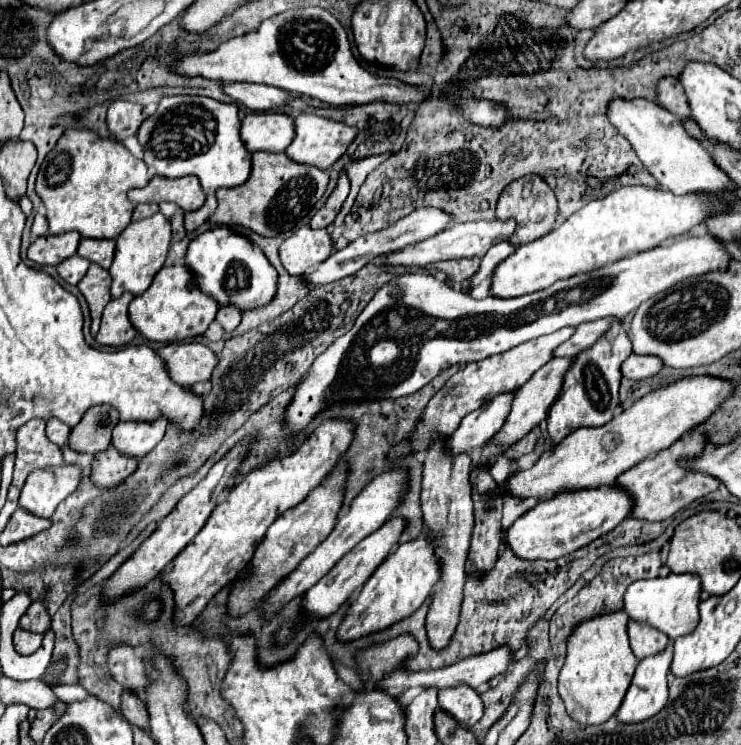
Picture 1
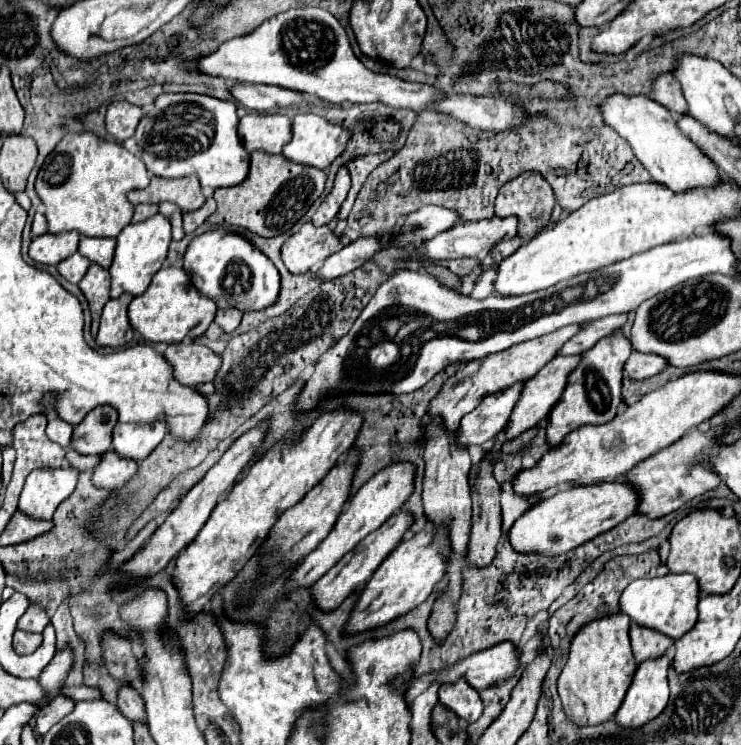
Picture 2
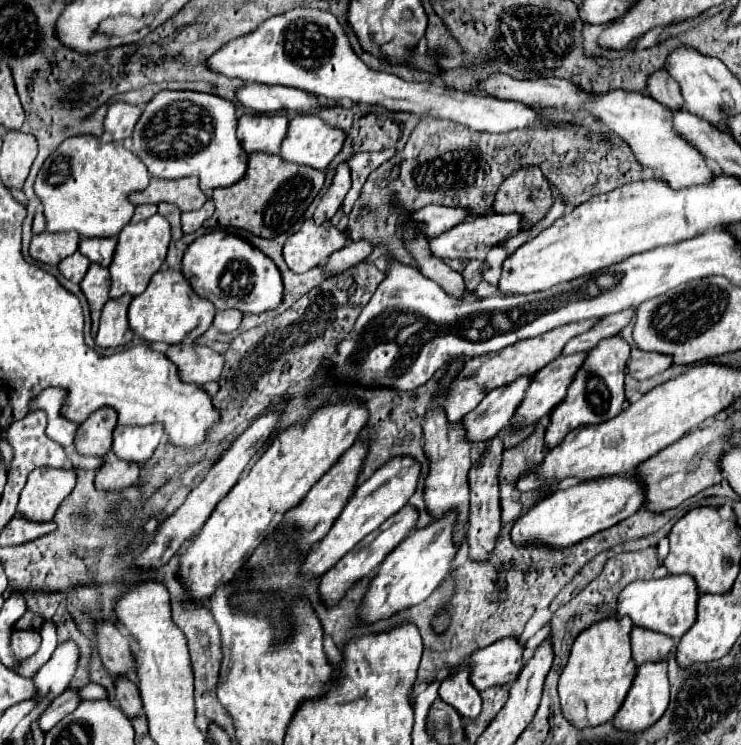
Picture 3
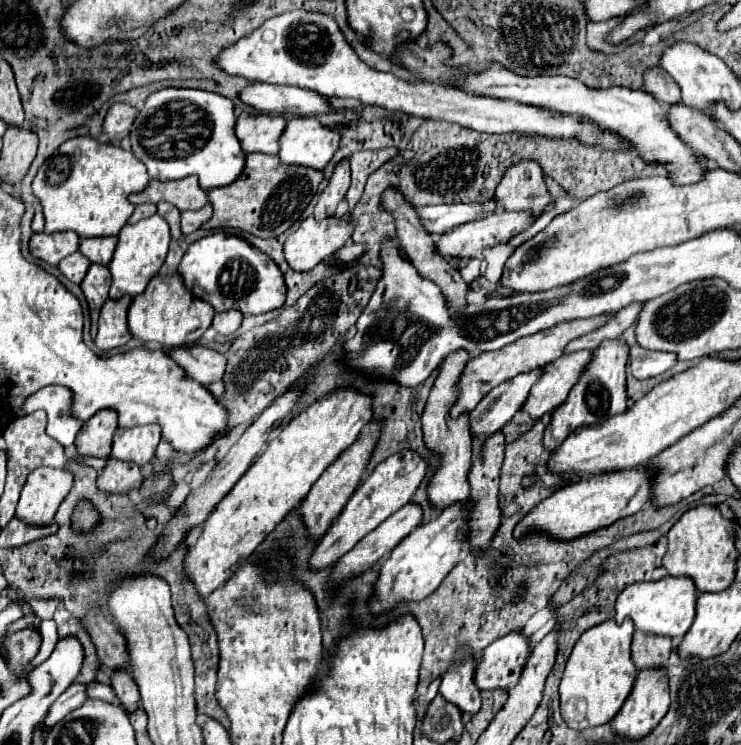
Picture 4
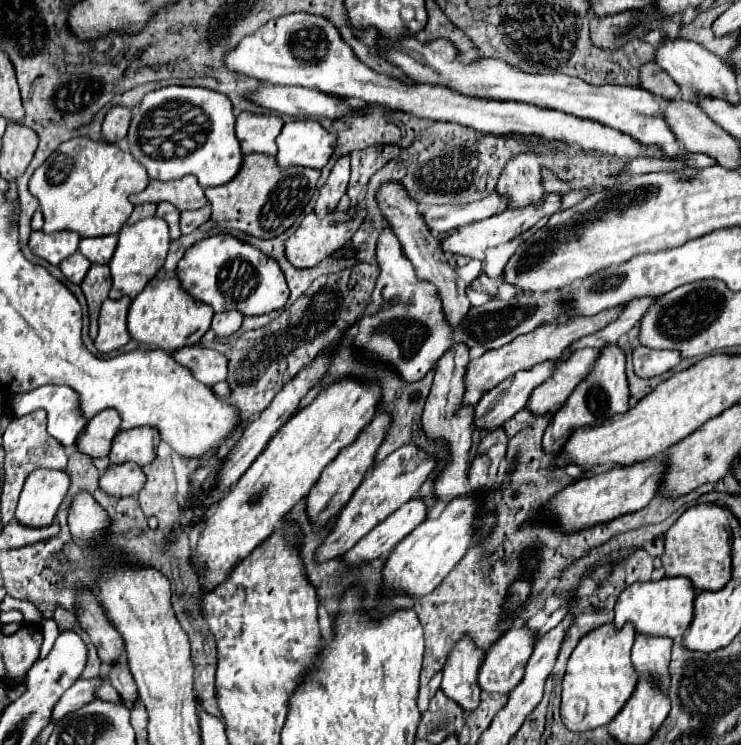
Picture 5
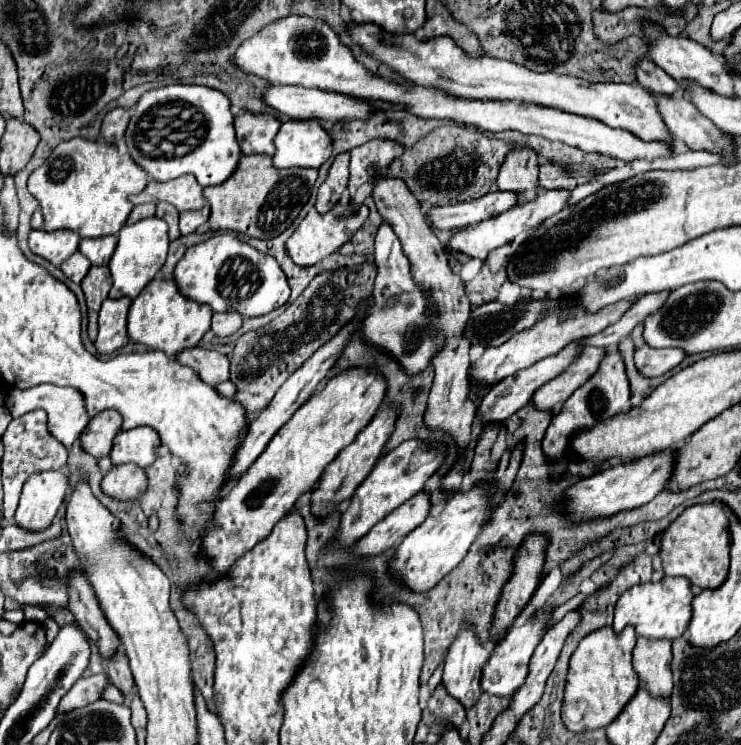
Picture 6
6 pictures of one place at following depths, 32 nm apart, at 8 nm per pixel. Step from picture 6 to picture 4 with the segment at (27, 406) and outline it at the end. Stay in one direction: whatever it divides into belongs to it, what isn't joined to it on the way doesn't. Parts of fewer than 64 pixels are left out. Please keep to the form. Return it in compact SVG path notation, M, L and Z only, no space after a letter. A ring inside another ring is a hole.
M44 386L30 394L22 402L25 415L42 409L47 414L46 433L58 440L64 448L74 446L74 438L80 432L84 420L72 414L74 394L66 386Z

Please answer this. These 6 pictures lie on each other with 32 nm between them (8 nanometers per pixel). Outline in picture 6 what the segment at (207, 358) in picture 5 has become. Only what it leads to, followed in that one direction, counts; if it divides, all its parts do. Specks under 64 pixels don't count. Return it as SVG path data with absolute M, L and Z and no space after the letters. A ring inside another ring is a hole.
M196 346L186 352L180 352L176 356L176 360L180 364L196 370L200 374L200 378L210 386L218 386L218 384L230 380L230 362L220 352L210 352L206 348Z

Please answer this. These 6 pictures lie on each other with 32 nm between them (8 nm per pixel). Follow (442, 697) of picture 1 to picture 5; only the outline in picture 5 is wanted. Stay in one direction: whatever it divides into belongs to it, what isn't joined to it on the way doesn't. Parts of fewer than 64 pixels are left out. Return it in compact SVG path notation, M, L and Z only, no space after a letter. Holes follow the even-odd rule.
M464 634L460 638L460 642L452 648L452 652L450 652L448 660L446 660L446 666L444 666L444 678L442 678L442 686L440 688L442 688L442 692L448 698L452 698L454 702L458 702L466 712L474 710L480 704L480 692L482 690L476 684L476 676L480 672L480 664L484 664L484 652L488 652L488 650L478 648L474 644L474 640L468 634Z

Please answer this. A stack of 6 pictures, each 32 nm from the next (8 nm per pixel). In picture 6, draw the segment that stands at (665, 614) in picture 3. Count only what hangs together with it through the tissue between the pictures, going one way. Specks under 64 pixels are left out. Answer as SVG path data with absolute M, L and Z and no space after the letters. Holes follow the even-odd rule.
M662 578L658 584L652 584L652 582L636 584L620 596L620 600L616 604L612 628L614 628L614 632L620 634L626 626L634 626L636 634L642 638L674 640L678 636L682 636L688 626L692 598L694 598L694 594L692 594L686 578Z

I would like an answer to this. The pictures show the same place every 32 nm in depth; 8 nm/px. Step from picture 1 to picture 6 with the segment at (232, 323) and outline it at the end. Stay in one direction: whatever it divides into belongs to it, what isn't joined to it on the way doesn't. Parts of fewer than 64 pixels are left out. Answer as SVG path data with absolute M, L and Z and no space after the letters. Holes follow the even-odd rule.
M238 312L214 314L212 316L212 332L216 336L230 336L242 326L242 316Z

